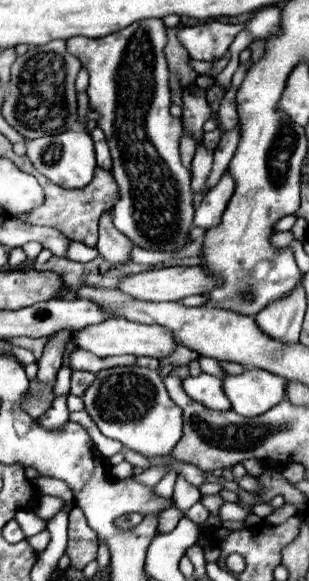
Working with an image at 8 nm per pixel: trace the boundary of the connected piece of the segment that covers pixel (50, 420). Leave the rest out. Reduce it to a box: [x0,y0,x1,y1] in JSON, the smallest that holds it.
[38,396,68,430]

